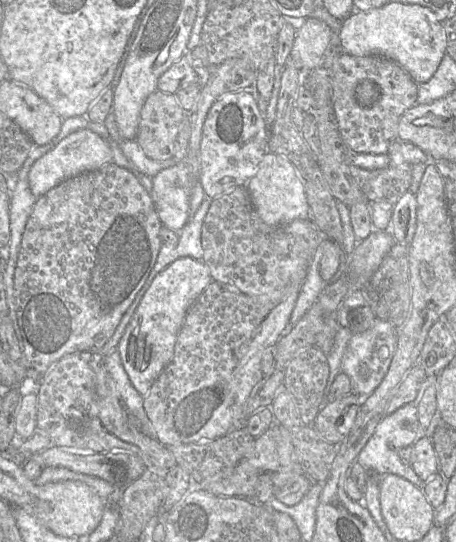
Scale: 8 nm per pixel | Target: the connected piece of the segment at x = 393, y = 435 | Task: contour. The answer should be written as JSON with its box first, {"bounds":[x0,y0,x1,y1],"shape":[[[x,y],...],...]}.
{"bounds":[356,402,425,492],"shape":[[[411,402],[383,418],[371,438],[358,454],[356,461],[368,472],[372,472],[375,475],[395,474],[401,476],[414,486],[422,489],[423,492],[425,483],[417,476],[412,467],[404,465],[399,457],[399,450],[412,446],[418,439],[418,433],[418,403]]]}

